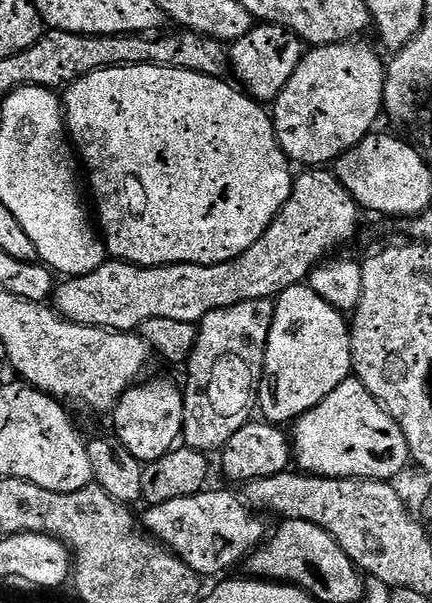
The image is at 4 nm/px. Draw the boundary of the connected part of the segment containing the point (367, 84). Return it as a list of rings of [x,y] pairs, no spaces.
[[[364,40],[335,42],[329,46],[317,46],[304,55],[302,64],[294,68],[290,84],[271,103],[272,127],[276,129],[276,139],[280,141],[282,152],[289,162],[304,168],[324,168],[335,163],[347,150],[354,148],[366,135],[373,133],[375,124],[382,118],[384,109],[385,59],[376,55],[375,45],[367,46]]]

